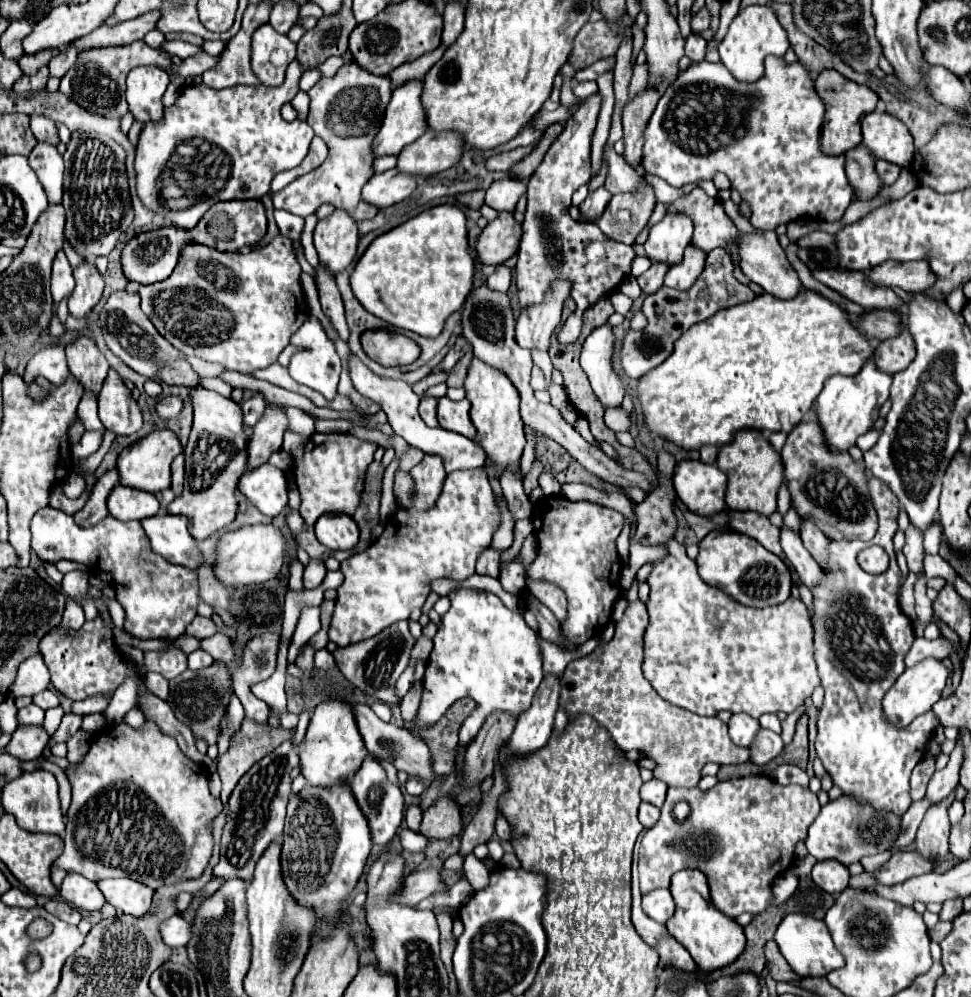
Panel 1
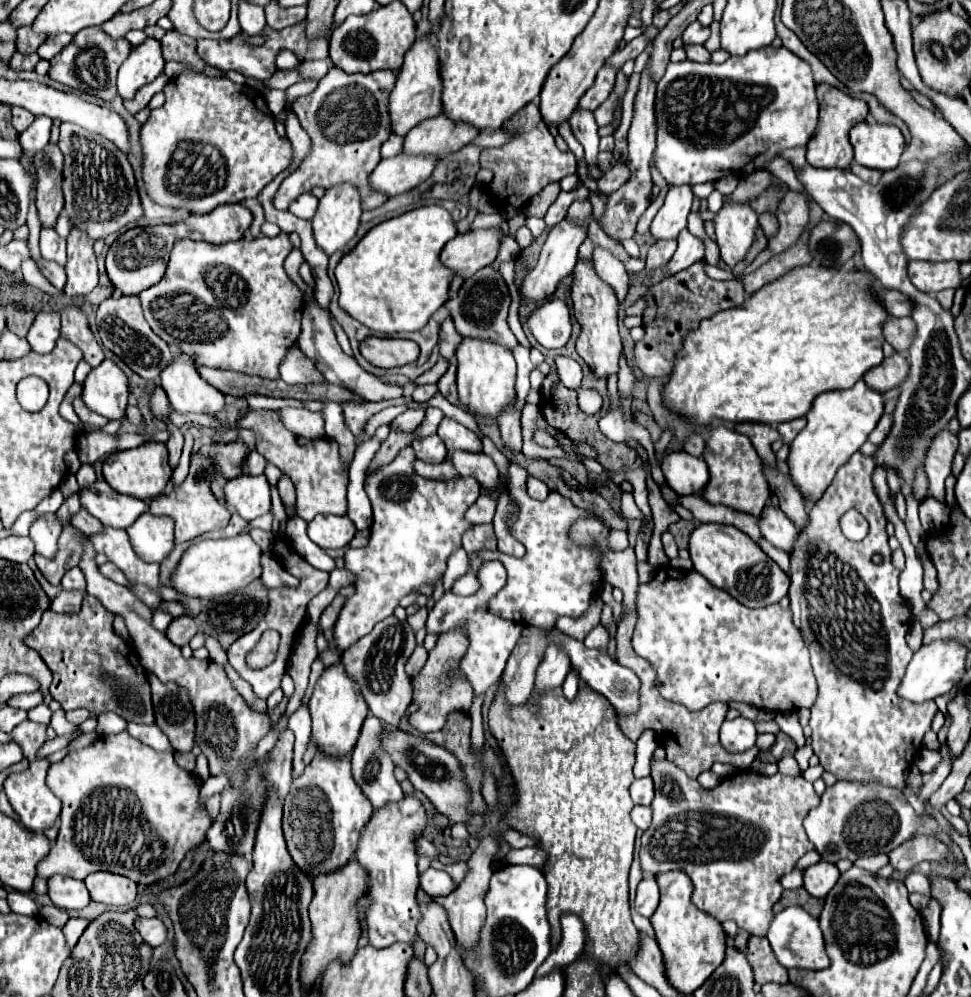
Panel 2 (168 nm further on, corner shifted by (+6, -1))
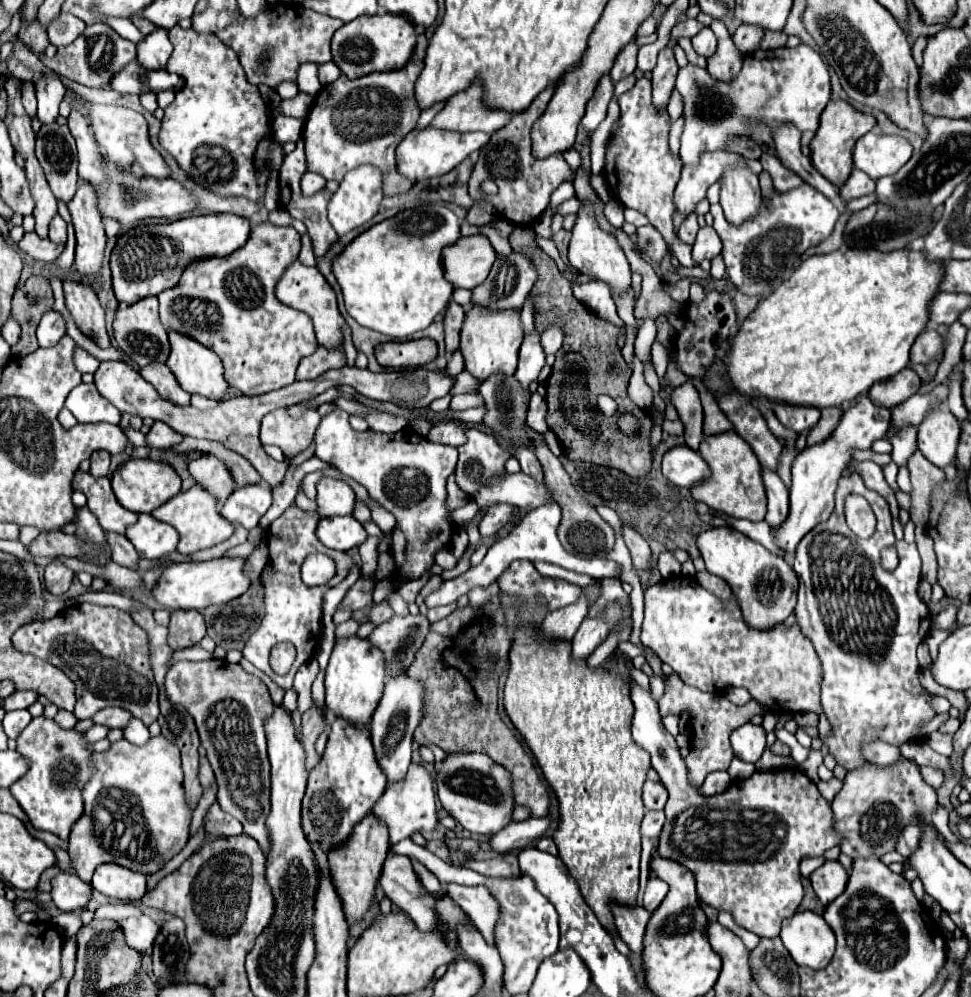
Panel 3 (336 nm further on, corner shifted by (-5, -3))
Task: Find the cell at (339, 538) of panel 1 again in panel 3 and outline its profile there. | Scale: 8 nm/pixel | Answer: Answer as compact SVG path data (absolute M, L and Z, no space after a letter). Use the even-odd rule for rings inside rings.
M347 515L321 519L317 525L317 537L329 549L349 551L351 547L359 547L367 539L367 533L355 517Z

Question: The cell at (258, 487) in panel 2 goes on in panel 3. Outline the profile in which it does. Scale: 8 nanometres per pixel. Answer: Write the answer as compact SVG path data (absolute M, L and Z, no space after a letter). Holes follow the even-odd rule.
M247 485L235 489L225 505L221 507L221 515L233 525L241 525L247 531L259 525L259 519L271 507L271 487L267 485Z

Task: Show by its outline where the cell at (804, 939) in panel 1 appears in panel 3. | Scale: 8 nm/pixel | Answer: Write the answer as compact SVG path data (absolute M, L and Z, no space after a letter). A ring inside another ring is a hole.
M797 911L781 925L781 941L797 965L825 969L835 953L835 935L813 911Z

